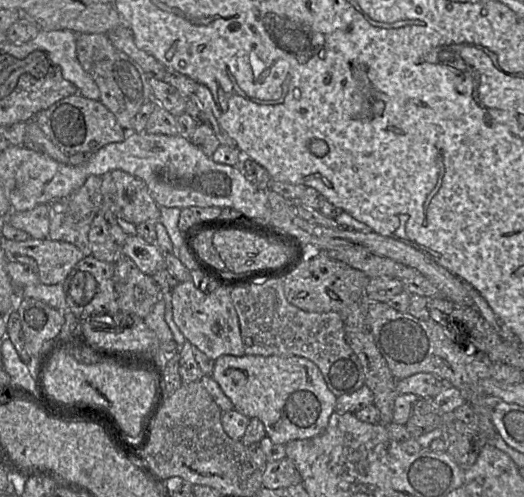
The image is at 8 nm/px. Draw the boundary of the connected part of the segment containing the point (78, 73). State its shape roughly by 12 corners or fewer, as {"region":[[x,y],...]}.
{"region":[[40,30],[30,42],[60,67],[81,96],[99,100],[76,54],[76,33]]}

